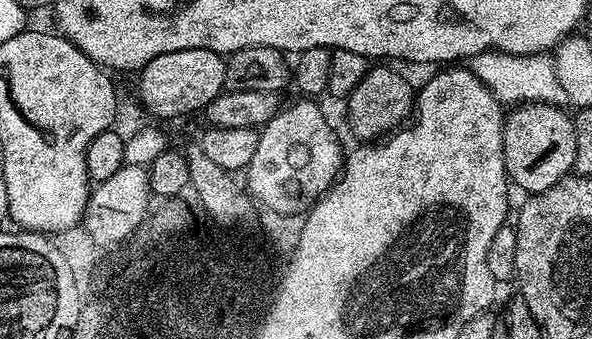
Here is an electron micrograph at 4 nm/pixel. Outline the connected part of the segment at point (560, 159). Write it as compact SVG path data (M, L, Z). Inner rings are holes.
M522 103L508 110L503 131L503 155L505 156L505 170L510 182L522 189L522 194L532 195L542 193L563 178L574 172L576 163L576 131L574 118L565 114L564 108L556 105L538 105L536 103Z

